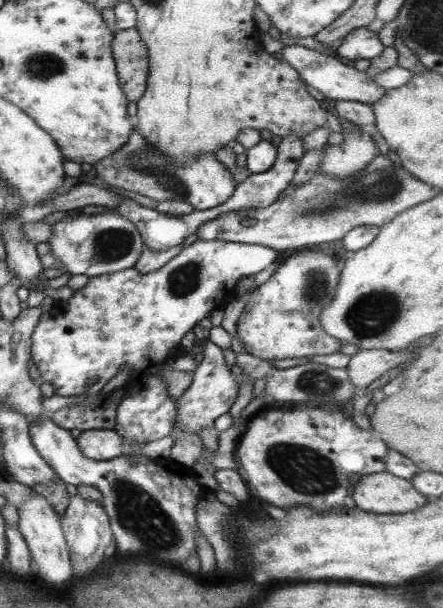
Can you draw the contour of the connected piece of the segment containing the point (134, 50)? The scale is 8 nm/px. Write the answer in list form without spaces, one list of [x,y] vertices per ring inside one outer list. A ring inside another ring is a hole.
[[[135,27],[114,31],[111,56],[122,93],[128,102],[137,102],[146,89],[148,62],[146,48]]]

